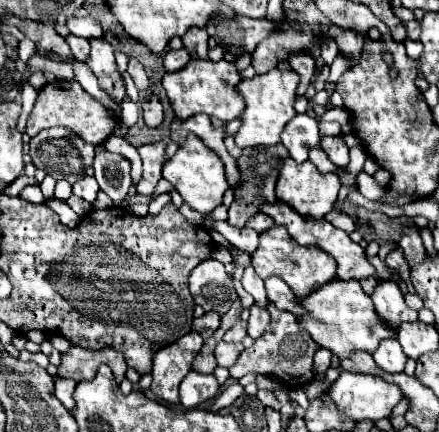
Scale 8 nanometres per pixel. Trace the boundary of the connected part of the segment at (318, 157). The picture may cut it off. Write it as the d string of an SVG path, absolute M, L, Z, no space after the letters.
M315 146L311 152L309 152L309 160L321 170L321 172L335 172L337 166L327 158L327 154L321 150L321 146Z

